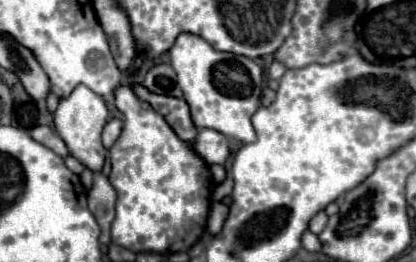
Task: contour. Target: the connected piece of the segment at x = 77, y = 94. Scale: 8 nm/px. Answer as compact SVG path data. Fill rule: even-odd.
M78 85L68 97L60 97L58 109L54 113L56 131L64 139L70 155L76 157L82 165L86 165L92 171L100 171L104 165L106 151L102 147L100 133L106 123L108 123L108 107L106 107L104 99L84 85Z

